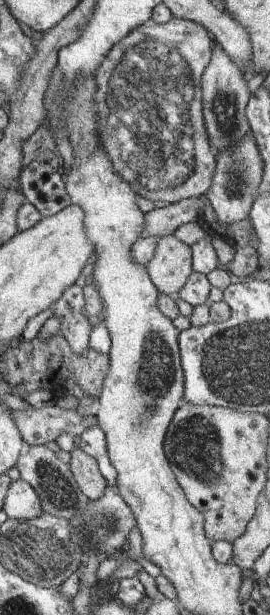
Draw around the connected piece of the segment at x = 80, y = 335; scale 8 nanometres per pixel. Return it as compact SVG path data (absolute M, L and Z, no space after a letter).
M76 284L66 289L62 297L50 305L52 317L60 321L60 335L70 341L72 351L78 355L90 349L89 336L92 326L84 315L84 305L83 289Z

